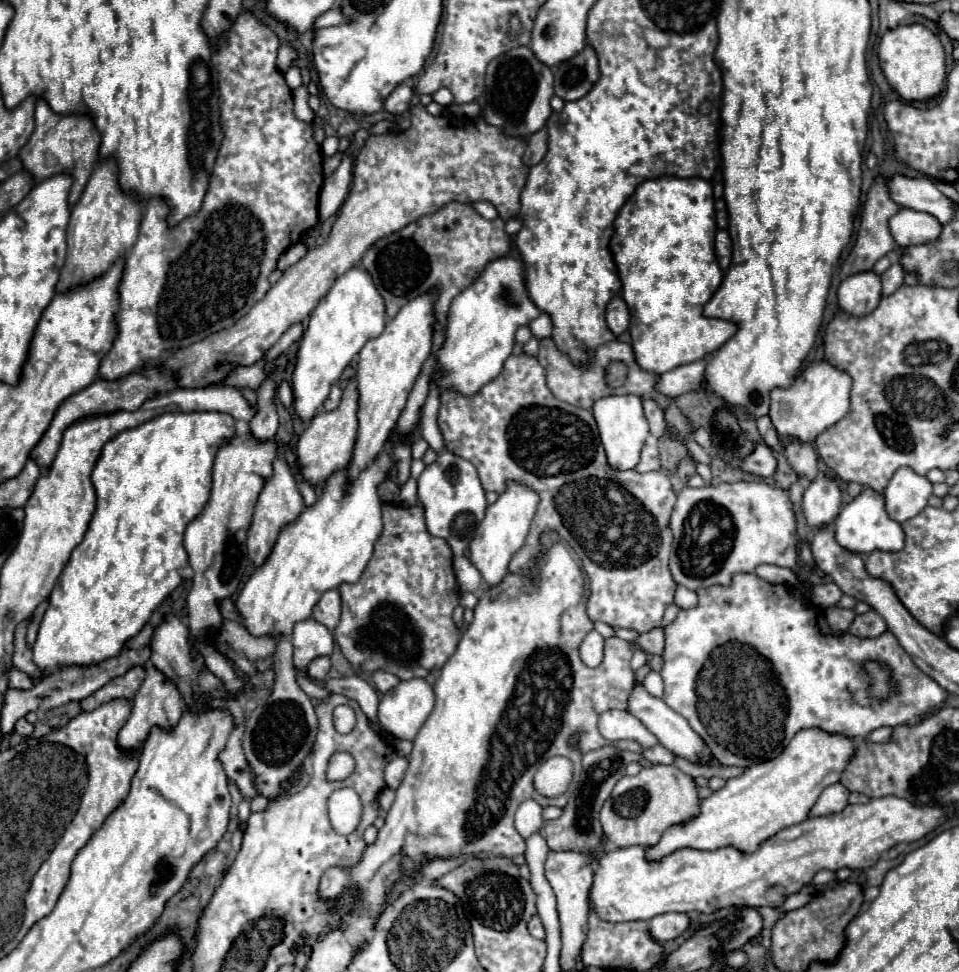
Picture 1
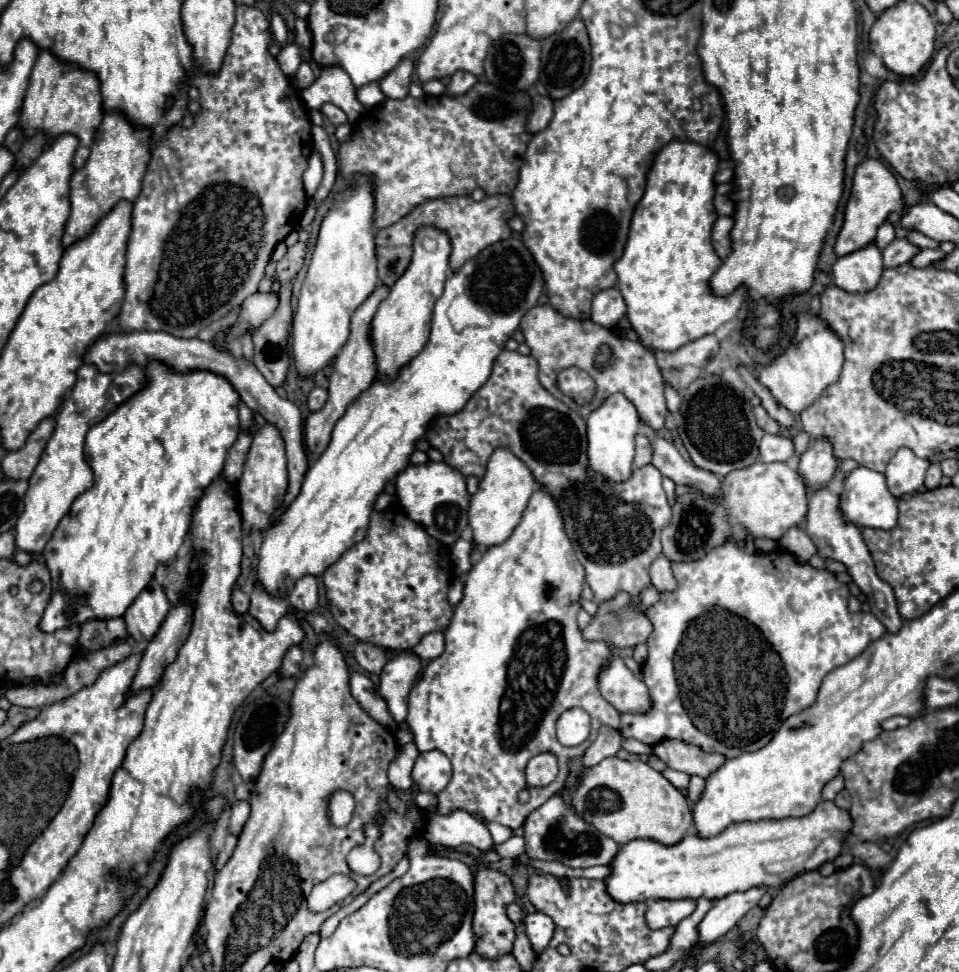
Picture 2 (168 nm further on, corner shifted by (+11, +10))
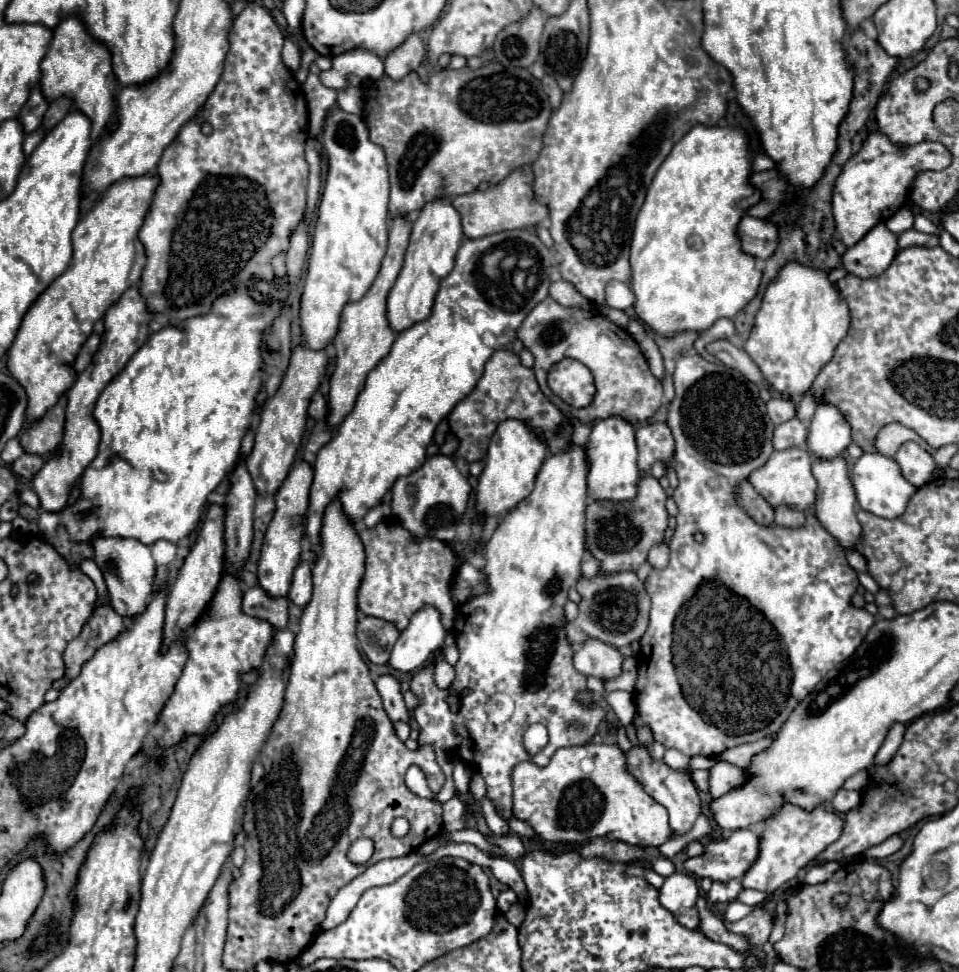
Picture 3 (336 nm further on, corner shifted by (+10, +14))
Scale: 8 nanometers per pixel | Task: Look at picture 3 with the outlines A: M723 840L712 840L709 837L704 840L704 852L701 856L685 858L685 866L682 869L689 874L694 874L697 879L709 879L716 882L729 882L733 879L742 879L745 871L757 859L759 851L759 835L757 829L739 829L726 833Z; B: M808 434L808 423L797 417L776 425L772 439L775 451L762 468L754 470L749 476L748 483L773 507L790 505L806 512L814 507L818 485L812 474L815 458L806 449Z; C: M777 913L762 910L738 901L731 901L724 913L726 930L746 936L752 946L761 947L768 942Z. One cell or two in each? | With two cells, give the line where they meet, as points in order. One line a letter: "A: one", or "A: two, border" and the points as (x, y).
A: one
B: two, border (805, 449), (793, 446), (775, 451)
C: two, border (755, 909), (735, 921), (724, 921)

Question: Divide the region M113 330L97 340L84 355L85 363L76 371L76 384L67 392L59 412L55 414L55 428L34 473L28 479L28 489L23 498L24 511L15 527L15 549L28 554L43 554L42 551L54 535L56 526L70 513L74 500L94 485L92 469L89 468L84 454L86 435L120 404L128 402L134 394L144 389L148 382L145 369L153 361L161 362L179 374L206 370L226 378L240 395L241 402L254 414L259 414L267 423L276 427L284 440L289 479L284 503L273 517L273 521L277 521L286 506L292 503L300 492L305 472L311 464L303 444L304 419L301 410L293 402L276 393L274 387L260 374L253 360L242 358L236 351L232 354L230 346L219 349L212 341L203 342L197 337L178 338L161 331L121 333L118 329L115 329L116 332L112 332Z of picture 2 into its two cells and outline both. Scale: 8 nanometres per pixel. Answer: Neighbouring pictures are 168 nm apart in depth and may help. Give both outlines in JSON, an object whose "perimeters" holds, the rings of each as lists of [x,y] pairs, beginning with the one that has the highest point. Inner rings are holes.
{"perimeters":[[[[114,329],[108,331],[103,338],[97,340],[84,355],[85,364],[96,366],[101,373],[122,373],[131,365],[146,369],[153,361],[161,362],[179,374],[187,374],[196,370],[206,370],[213,372],[222,378],[226,378],[234,387],[236,393],[240,395],[241,402],[244,402],[254,414],[259,414],[261,418],[276,427],[285,444],[288,471],[288,493],[284,496],[284,503],[276,510],[273,521],[277,521],[284,512],[286,506],[292,503],[302,487],[305,472],[310,466],[310,458],[303,444],[303,423],[304,419],[301,410],[293,402],[282,398],[276,393],[274,387],[268,383],[260,371],[256,368],[253,360],[242,358],[238,352],[232,354],[230,346],[225,349],[216,347],[215,342],[206,342],[199,338],[178,338],[161,331],[137,331],[136,333],[121,333]]],[[[83,364],[76,371],[77,380],[59,412],[55,414],[55,428],[34,470],[28,479],[28,489],[23,498],[24,511],[15,527],[14,546],[28,554],[43,554],[56,526],[70,513],[78,496],[94,485],[94,477],[85,459],[84,446],[88,431],[112,414],[120,404],[128,402],[134,394],[144,389],[148,382],[145,369],[131,365],[122,373],[101,373],[92,364]]]]}

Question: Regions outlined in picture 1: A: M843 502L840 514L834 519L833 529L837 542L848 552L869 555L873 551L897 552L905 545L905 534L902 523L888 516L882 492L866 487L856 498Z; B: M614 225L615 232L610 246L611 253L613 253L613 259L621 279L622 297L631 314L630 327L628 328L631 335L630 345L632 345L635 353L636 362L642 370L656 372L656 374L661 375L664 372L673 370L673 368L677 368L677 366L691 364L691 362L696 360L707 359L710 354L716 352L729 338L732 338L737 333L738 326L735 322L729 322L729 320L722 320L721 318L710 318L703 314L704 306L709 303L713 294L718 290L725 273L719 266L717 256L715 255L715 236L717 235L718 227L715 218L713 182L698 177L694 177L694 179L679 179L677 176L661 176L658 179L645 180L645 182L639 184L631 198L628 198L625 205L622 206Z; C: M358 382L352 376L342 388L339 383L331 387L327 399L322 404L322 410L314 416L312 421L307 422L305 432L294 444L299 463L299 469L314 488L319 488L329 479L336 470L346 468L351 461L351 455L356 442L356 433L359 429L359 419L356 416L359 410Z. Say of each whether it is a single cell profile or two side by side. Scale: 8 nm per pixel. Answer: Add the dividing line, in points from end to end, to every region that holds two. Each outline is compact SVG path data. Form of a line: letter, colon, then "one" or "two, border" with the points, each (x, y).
A: one
B: one
C: two, border (343, 388), (338, 405), (332, 410), (322, 410)

